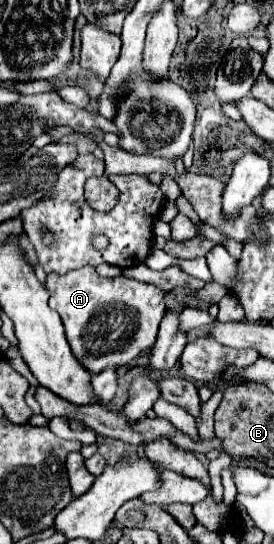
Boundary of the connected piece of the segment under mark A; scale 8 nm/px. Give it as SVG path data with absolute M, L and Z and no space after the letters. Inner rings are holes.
M80 267L74 271L68 271L64 275L48 273L46 277L46 289L50 291L50 307L62 317L66 339L70 343L70 349L74 357L88 369L92 375L108 369L108 367L124 367L130 365L136 357L146 353L158 333L160 319L166 313L164 303L164 291L152 283L142 283L136 279L128 279L124 275L120 277L100 277L94 267ZM114 305L124 307L126 311L138 311L138 327L132 333L132 337L124 337L124 333L108 333L108 329L102 327L104 321L96 317L100 313L100 307Z

